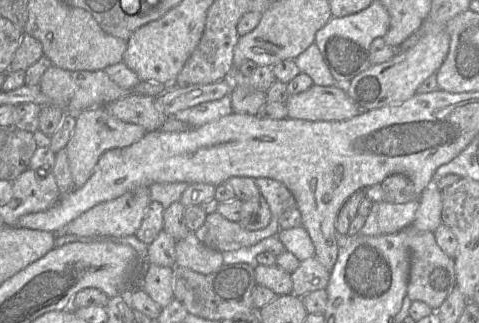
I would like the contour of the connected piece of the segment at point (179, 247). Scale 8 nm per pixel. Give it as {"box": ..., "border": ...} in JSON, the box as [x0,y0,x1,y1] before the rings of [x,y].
{"box":[175,232,223,275],"border":[[[194,232],[178,240],[175,246],[176,265],[203,275],[210,274],[223,265],[223,254],[201,243]]]}

